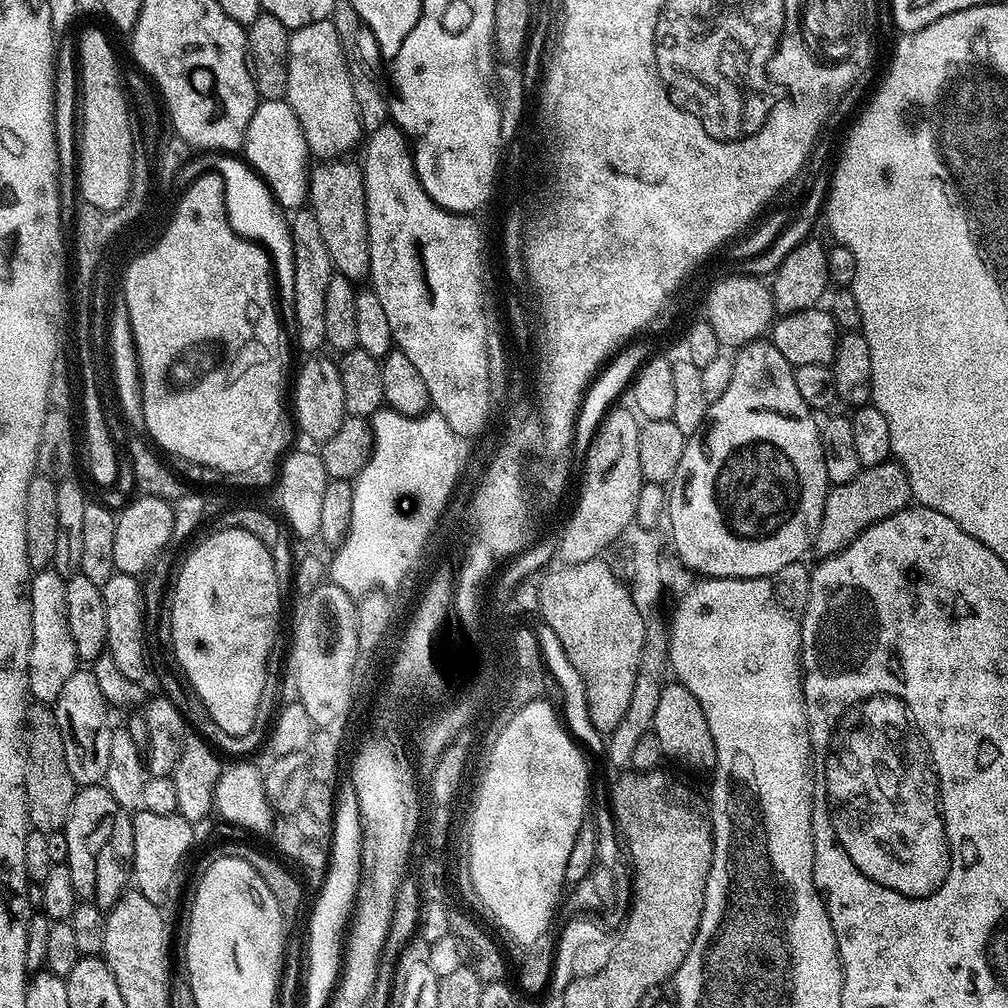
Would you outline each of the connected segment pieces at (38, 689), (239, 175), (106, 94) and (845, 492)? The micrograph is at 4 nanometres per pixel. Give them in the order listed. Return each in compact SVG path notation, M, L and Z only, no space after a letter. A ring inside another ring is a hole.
M52 566L37 571L28 585L30 598L30 622L32 645L28 663L28 690L33 701L51 705L62 694L62 686L70 674L78 670L78 657L74 650L74 638L70 636L70 622L66 618L65 577Z
M220 154L215 171L220 173L224 183L224 201L230 226L238 235L254 240L266 249L272 261L275 283L279 285L278 311L285 321L295 321L294 250L292 249L292 230L285 213L272 197L272 191L269 190L263 178L243 159L232 154Z
M103 27L88 28L78 36L78 191L86 202L101 206L103 211L110 211L124 199L124 189L127 188L129 137L124 104L117 84L116 66L113 64L112 52L108 44L105 44L106 37L108 34Z
M895 459L883 460L881 464L869 468L861 467L859 474L850 482L829 487L826 506L822 510L822 522L816 531L814 552L817 552L817 557L823 558L842 551L870 526L909 507L911 500L910 478Z

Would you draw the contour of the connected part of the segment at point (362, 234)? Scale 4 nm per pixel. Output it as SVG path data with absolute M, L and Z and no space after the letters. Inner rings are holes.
M328 158L311 169L308 177L307 203L312 209L314 218L318 218L318 226L322 226L322 239L326 242L326 250L330 250L333 269L346 279L359 282L370 273L370 246L368 245L368 215L366 214L366 194L364 193L364 170L352 158Z

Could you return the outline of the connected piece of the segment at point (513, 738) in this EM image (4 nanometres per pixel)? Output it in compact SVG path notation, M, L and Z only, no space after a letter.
M544 698L532 700L528 705L515 709L504 728L495 733L496 741L488 752L488 761L484 764L484 773L480 776L480 789L476 792L476 805L472 808L472 825L468 828L468 876L472 879L472 888L480 899L480 904L496 919L496 924L508 936L517 940L517 945L537 943L544 931L552 924L556 916L556 907L560 904L560 891L566 888L564 875L566 862L569 861L570 850L573 849L574 836L581 825L582 814L590 808L588 803L588 764L584 761L585 753L581 745L570 735L562 723L557 709L552 709Z

